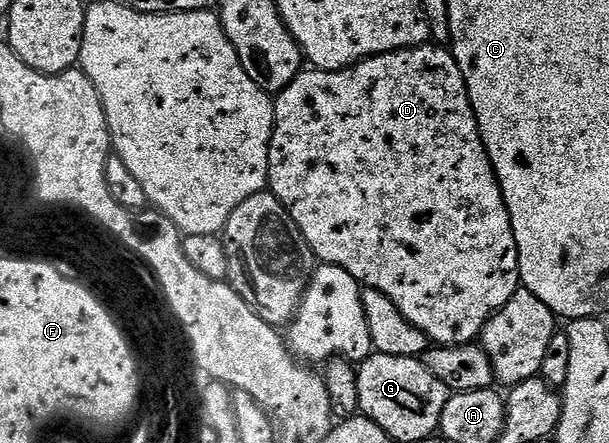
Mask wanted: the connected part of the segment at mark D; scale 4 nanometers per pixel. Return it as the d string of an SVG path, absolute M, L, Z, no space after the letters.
M444 45L403 47L400 51L388 51L385 55L372 55L369 59L362 59L359 63L352 64L351 67L345 67L342 71L304 69L301 70L294 82L285 91L279 92L275 96L274 102L276 105L276 120L274 121L274 133L270 141L268 185L272 194L278 197L280 204L288 211L288 216L295 221L297 229L300 230L302 237L310 245L313 256L321 264L346 269L346 273L350 273L350 277L354 277L365 288L390 297L390 301L394 301L394 305L402 313L402 317L406 321L413 323L418 329L422 329L422 333L426 333L426 337L433 344L442 347L460 347L464 343L479 340L480 333L484 330L485 325L488 324L489 317L498 309L502 309L506 305L506 301L510 301L510 297L514 297L514 293L521 290L522 284L520 281L520 266L518 265L518 245L514 241L514 233L510 225L510 213L504 204L504 198L500 192L500 183L496 179L496 171L492 167L490 157L484 148L484 142L482 141L480 130L474 117L474 109L470 105L470 97L466 93L466 81L462 77L462 69L458 69L458 61L454 61L451 50Z

